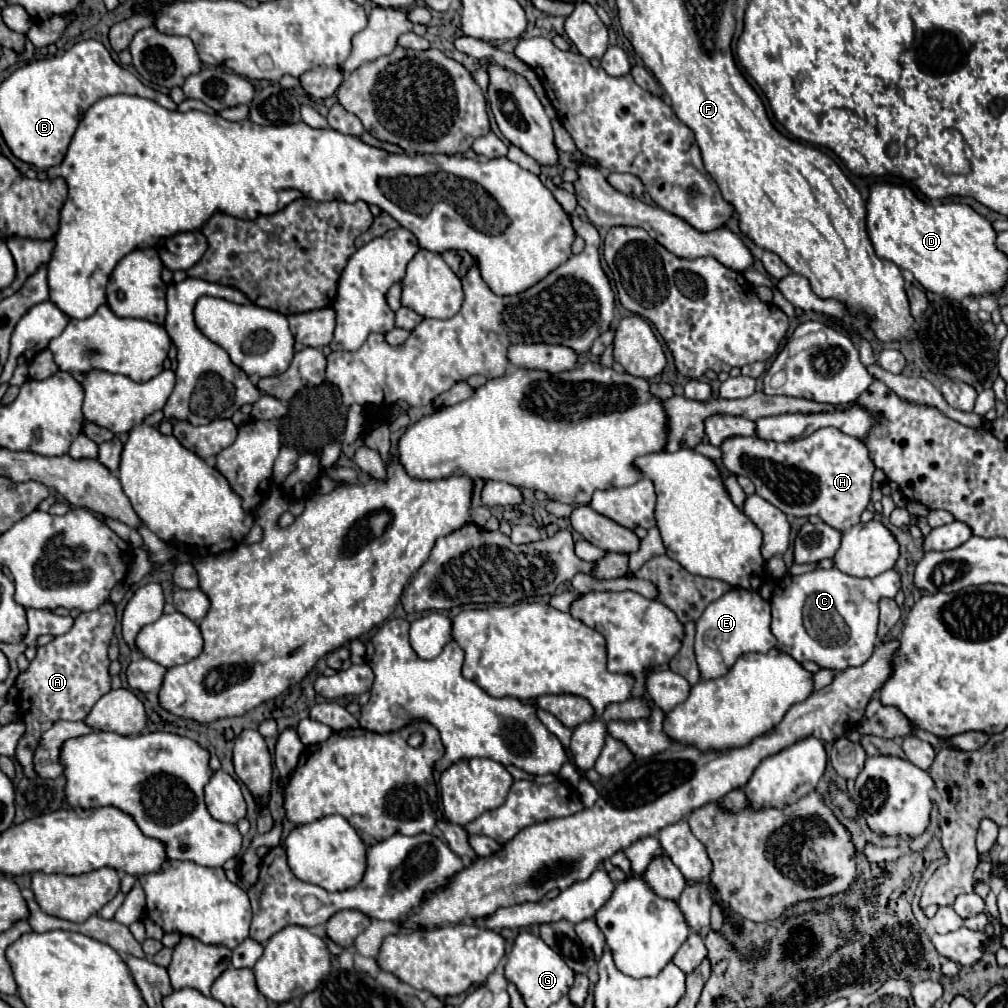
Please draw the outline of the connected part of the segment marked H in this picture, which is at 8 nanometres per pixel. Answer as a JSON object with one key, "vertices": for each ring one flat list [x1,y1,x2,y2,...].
{"vertices":[[820,428,808,438,784,444,762,440,758,436,736,436,722,446,724,466,754,482,756,494,788,516,820,516,826,524,844,532,860,524,860,514,870,504,872,464,864,442,840,432,838,428]]}

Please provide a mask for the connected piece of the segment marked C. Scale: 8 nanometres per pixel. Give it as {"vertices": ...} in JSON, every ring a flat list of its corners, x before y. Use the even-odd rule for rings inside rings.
{"vertices":[[838,568,790,576,786,574,776,582,770,604,772,604,772,624,770,630,776,636,776,648,790,654,798,662,814,660,822,668,846,670,850,666,864,664,878,641,878,602,882,596,896,596,900,590,900,574,888,570,876,578,854,578],[850,590,862,590,864,600,852,602]]}

